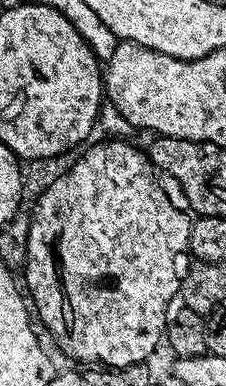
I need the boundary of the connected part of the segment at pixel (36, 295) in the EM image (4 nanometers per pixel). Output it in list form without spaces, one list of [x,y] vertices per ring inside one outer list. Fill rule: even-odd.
[[[129,140],[105,141],[109,142],[95,143],[96,141],[94,141],[88,147],[90,150],[85,155],[82,153],[74,166],[65,172],[63,176],[55,180],[37,198],[35,205],[32,207],[31,217],[29,219],[29,247],[27,248],[23,275],[25,274],[26,283],[24,282],[24,285],[27,287],[27,294],[31,299],[32,309],[35,311],[39,322],[39,317],[41,317],[42,324],[49,329],[49,334],[57,341],[58,348],[69,358],[78,358],[81,362],[89,362],[85,364],[104,364],[106,367],[112,368],[114,366],[130,366],[136,362],[144,363],[146,360],[149,360],[145,358],[152,356],[153,349],[159,344],[162,345],[165,332],[165,317],[167,316],[167,304],[171,304],[171,300],[178,297],[179,294],[177,254],[182,253],[184,255],[189,249],[191,218],[184,209],[181,211],[165,195],[164,188],[157,183],[158,175],[155,173],[155,167],[150,162],[148,153],[144,149],[136,150],[132,146],[134,143]]]

